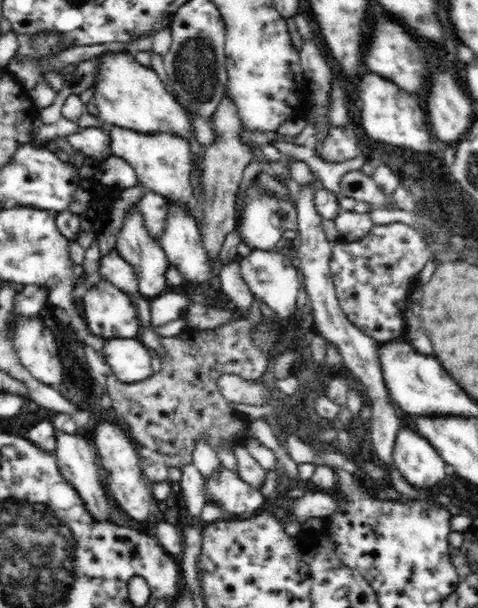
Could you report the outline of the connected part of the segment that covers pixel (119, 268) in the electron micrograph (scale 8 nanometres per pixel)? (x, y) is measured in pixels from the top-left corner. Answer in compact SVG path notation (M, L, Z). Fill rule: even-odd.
M114 248L101 258L100 279L109 281L117 290L132 298L138 292L138 281L131 266Z

